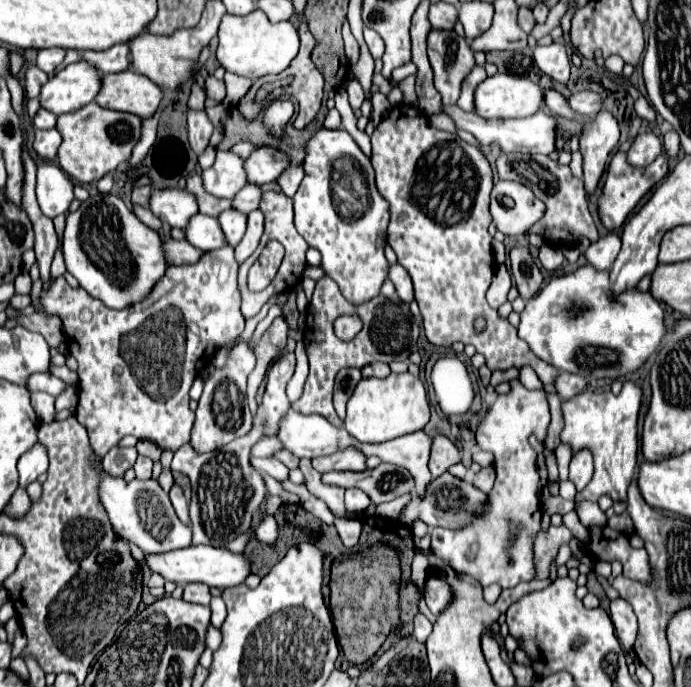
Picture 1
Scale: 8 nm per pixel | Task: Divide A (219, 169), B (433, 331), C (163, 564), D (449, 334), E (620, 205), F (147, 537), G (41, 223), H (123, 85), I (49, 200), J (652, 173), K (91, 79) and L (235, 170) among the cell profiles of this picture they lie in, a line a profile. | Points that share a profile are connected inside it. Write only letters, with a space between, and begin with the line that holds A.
A L
B D
C
E J
F
G
H
I
K

